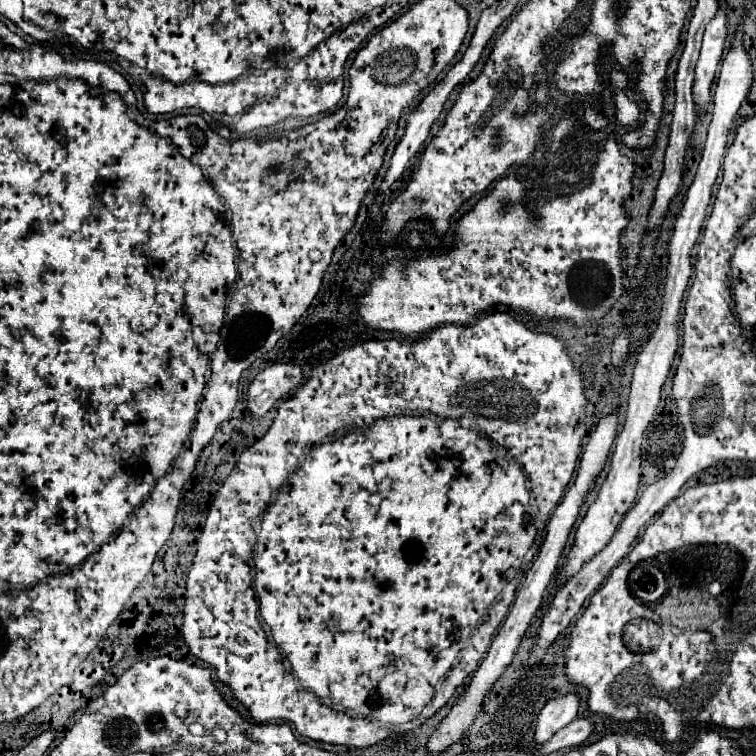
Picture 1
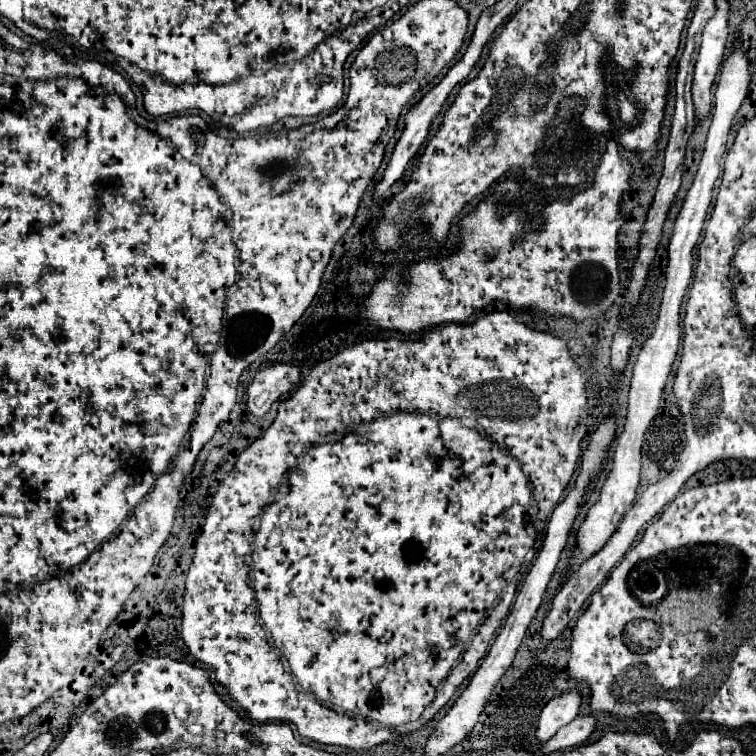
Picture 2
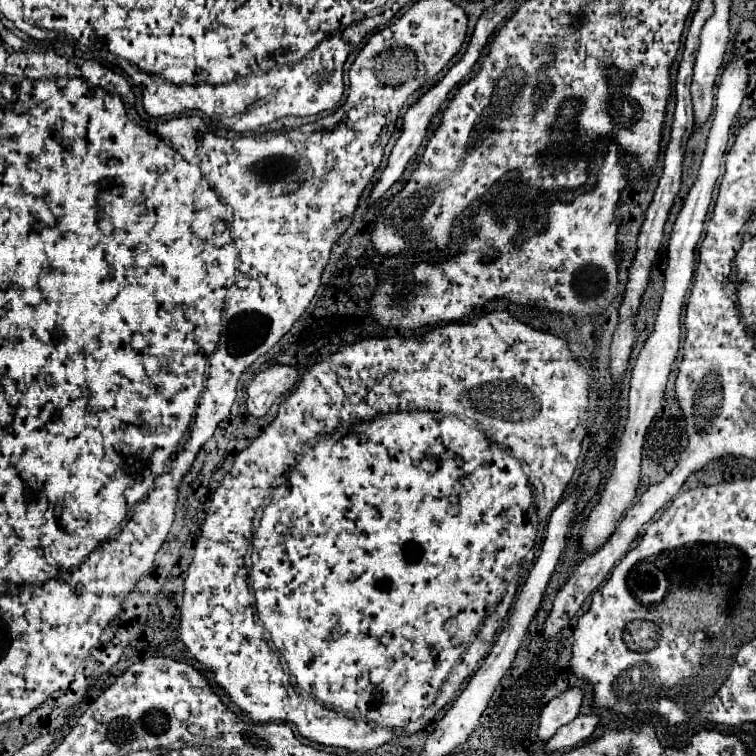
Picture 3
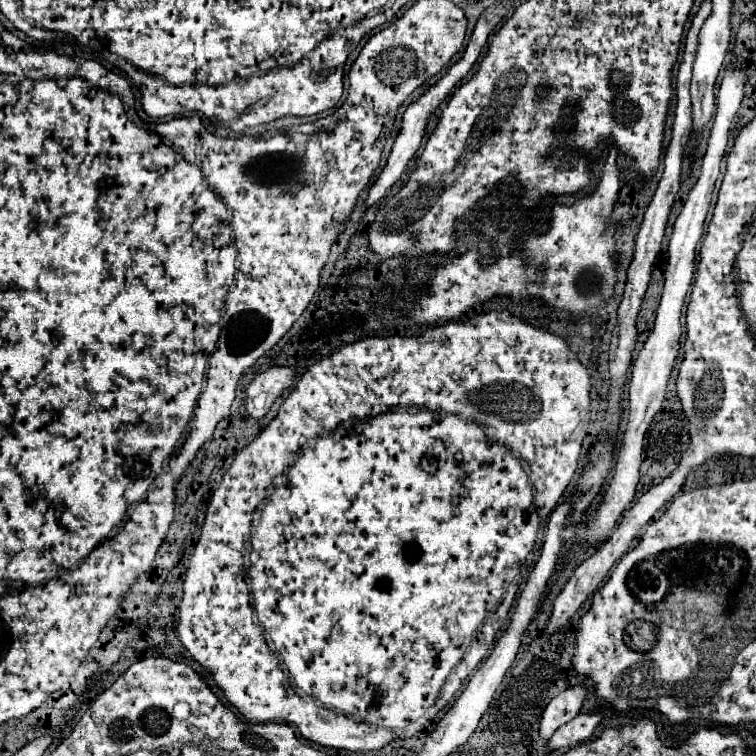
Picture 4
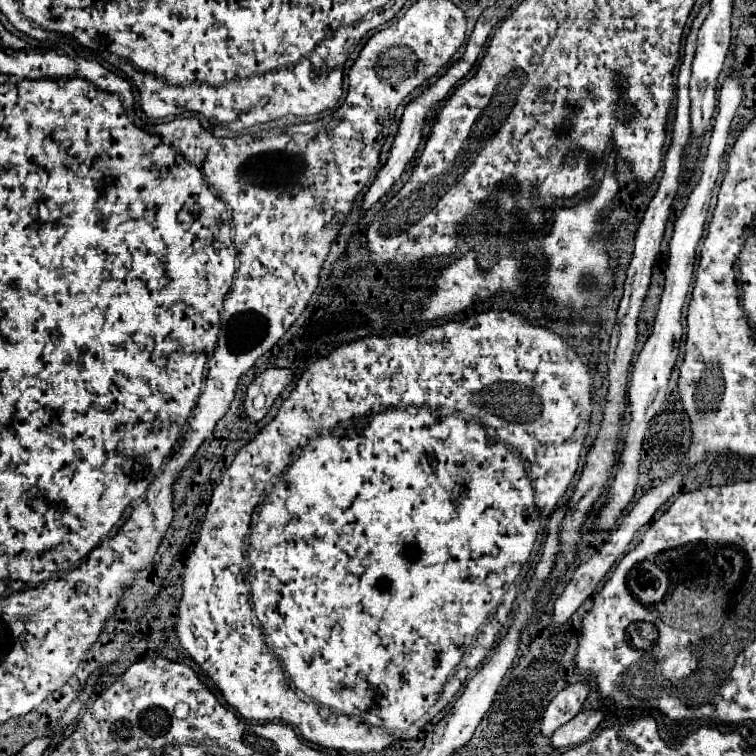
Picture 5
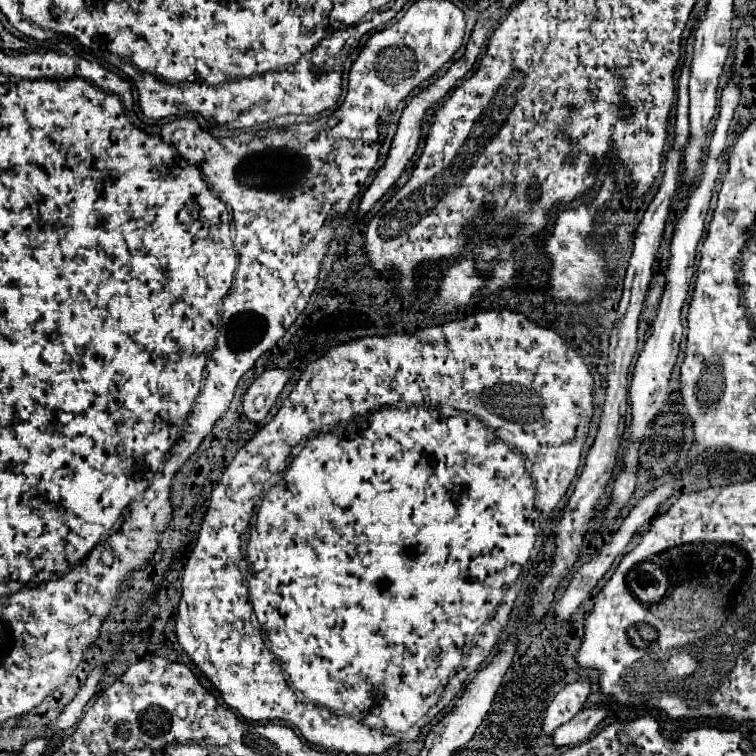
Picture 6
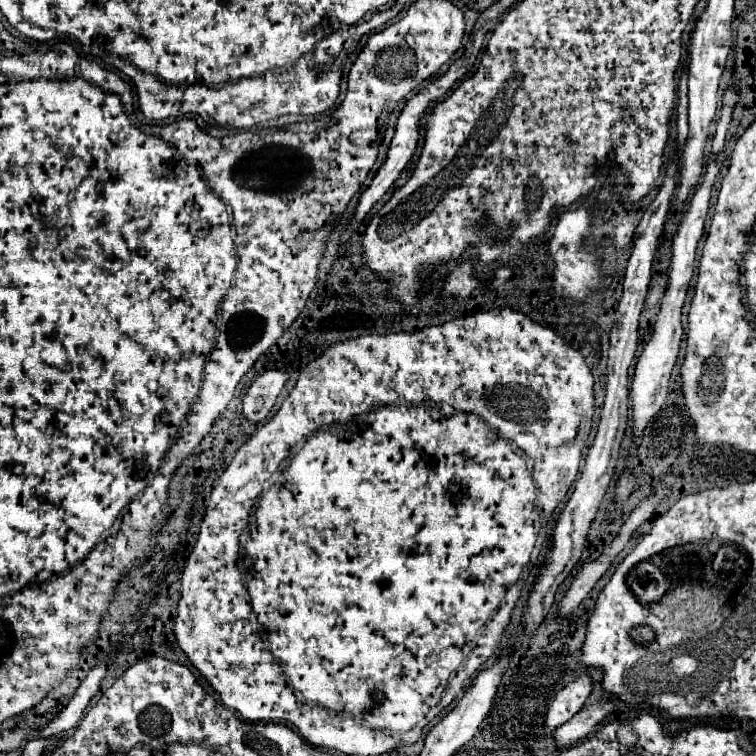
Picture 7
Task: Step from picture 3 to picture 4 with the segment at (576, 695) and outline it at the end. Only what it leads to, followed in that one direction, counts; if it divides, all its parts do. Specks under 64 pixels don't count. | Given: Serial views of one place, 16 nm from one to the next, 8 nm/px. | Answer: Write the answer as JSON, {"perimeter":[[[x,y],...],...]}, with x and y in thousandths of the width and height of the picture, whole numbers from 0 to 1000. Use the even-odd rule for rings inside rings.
{"perimeter":[[[757,907],[751,913],[741,915],[733,926],[728,926],[728,931],[720,937],[717,950],[714,950],[714,974],[720,979],[730,976],[730,971],[741,960],[746,960],[757,950],[762,950],[772,921],[775,921],[775,913],[770,907]]]}

